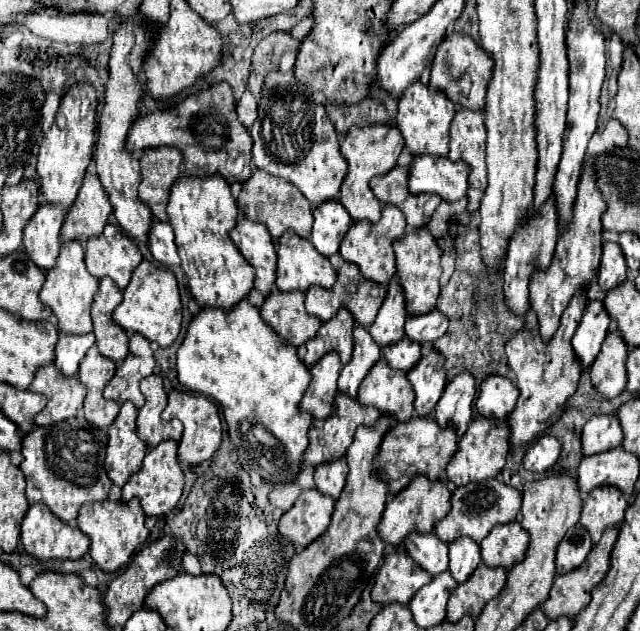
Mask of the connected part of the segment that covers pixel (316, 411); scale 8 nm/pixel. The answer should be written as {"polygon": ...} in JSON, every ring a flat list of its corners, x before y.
{"polygon":[[335,352,325,354,309,370,311,370,313,380,311,380,299,408,309,412,317,420,325,420,327,416,333,414,333,402,337,396,337,378,341,372,339,354,335,354]]}

